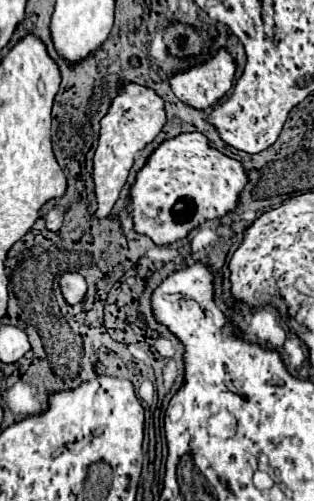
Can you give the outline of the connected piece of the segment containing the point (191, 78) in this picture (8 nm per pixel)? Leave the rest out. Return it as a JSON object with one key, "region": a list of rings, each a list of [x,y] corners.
{"region":[[[217,49],[211,57],[207,57],[205,61],[201,63],[195,63],[183,71],[175,71],[169,79],[171,83],[171,89],[173,93],[183,101],[187,103],[189,107],[195,107],[195,109],[209,109],[213,107],[215,103],[219,103],[233,87],[233,81],[235,81],[235,73],[237,73],[237,61],[235,57],[225,49]]]}

